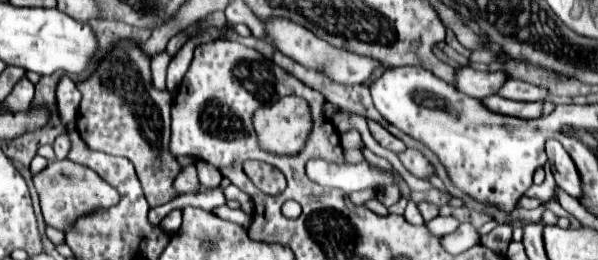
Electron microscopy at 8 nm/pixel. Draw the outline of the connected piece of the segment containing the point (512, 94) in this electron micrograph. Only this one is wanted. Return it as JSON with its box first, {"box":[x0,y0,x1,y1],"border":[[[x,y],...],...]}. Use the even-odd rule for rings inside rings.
{"box":[498,79,546,101],"border":[[[508,79],[498,89],[498,95],[504,99],[512,99],[512,101],[542,101],[542,99],[546,99],[544,89],[538,89],[526,81],[514,81],[514,79]]]}

